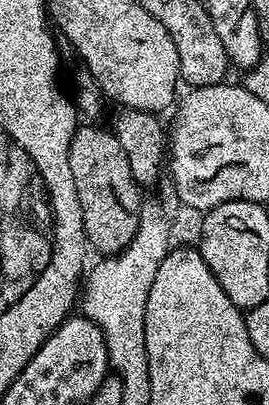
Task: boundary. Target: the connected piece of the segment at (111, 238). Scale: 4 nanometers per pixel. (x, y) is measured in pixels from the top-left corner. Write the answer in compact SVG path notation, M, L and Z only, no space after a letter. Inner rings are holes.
M84 123L75 131L69 145L68 165L80 197L87 244L102 257L119 255L139 227L142 201L139 184L131 177L128 159L111 130Z

